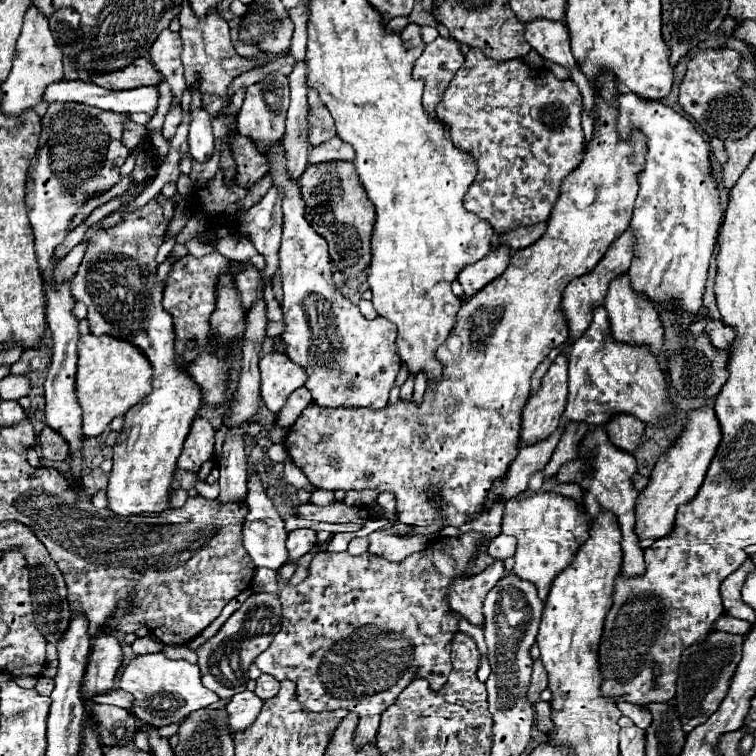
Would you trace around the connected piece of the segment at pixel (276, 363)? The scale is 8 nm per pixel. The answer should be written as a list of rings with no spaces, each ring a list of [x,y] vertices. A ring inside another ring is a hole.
[[[268,353],[260,359],[260,395],[272,413],[280,413],[288,397],[306,383],[306,371],[284,353]]]

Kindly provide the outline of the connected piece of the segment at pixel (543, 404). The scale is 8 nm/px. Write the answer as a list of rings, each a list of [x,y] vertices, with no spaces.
[[[560,353],[556,361],[550,365],[548,373],[542,377],[540,389],[532,391],[528,397],[524,409],[522,409],[522,427],[520,427],[520,441],[524,445],[534,445],[538,441],[544,441],[554,433],[560,425],[560,417],[566,407],[566,395],[568,395],[568,357]]]

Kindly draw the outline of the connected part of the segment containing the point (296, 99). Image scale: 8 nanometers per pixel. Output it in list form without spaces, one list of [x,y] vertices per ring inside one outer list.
[[[296,65],[296,69],[288,75],[290,79],[290,107],[288,107],[288,119],[286,119],[286,135],[284,135],[284,147],[290,161],[290,175],[298,179],[302,171],[308,165],[308,149],[306,143],[308,137],[308,101],[306,101],[306,69],[302,65]]]

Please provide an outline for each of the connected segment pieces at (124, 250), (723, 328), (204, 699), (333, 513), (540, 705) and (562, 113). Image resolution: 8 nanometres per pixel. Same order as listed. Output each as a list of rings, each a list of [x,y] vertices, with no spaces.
[[[150,201],[142,209],[124,217],[124,221],[108,231],[98,229],[98,225],[90,227],[84,239],[88,239],[88,249],[78,267],[76,277],[72,279],[74,297],[88,305],[88,323],[94,335],[114,335],[120,339],[128,339],[136,347],[144,351],[150,365],[154,367],[152,377],[152,393],[138,401],[124,415],[124,429],[118,433],[118,441],[114,447],[114,465],[108,481],[108,509],[118,517],[158,517],[162,511],[170,507],[170,491],[172,477],[176,471],[176,459],[182,451],[188,429],[196,417],[196,411],[202,405],[198,385],[174,365],[174,327],[172,317],[162,309],[162,281],[156,277],[156,251],[164,241],[164,233],[168,227],[168,219],[162,215],[162,207],[156,201]]]
[[[714,319],[696,321],[690,327],[690,333],[702,333],[702,331],[708,331],[710,333],[710,341],[718,349],[728,349],[734,343],[734,339],[736,339],[736,331],[730,325],[726,325],[722,321],[714,321]]]
[[[164,653],[138,655],[122,673],[120,689],[134,697],[132,713],[154,727],[184,721],[192,711],[206,709],[218,701],[218,695],[206,689],[200,681],[200,667],[184,659],[168,659]]]
[[[334,501],[326,507],[318,507],[312,503],[298,505],[296,513],[304,515],[306,519],[312,519],[312,521],[328,521],[328,523],[340,523],[340,525],[360,523],[362,525],[358,507],[348,507],[348,511],[346,511],[346,503],[340,503],[340,501]]]
[[[538,701],[534,709],[536,709],[536,725],[538,725],[538,729],[544,731],[544,733],[550,733],[554,729],[554,723],[550,719],[552,705],[546,703],[546,701]]]
[[[472,47],[466,55],[466,61],[440,97],[436,115],[448,125],[454,145],[470,153],[478,165],[478,175],[464,197],[464,207],[490,221],[496,233],[546,221],[554,201],[560,195],[562,181],[580,165],[584,157],[584,135],[580,125],[582,95],[578,87],[574,81],[556,79],[544,67],[528,67],[522,59],[498,63],[490,61],[480,49]]]

